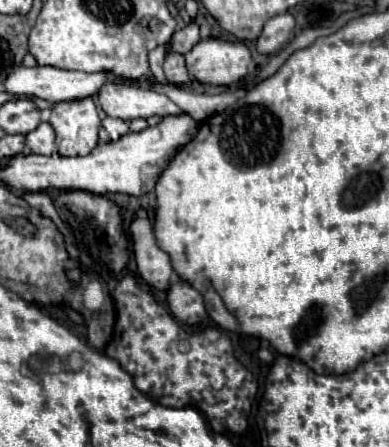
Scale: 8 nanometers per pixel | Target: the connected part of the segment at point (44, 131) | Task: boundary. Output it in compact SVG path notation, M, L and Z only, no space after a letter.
M41 123L35 131L27 133L27 143L25 143L25 153L35 153L35 155L51 155L55 153L55 131L49 123Z

